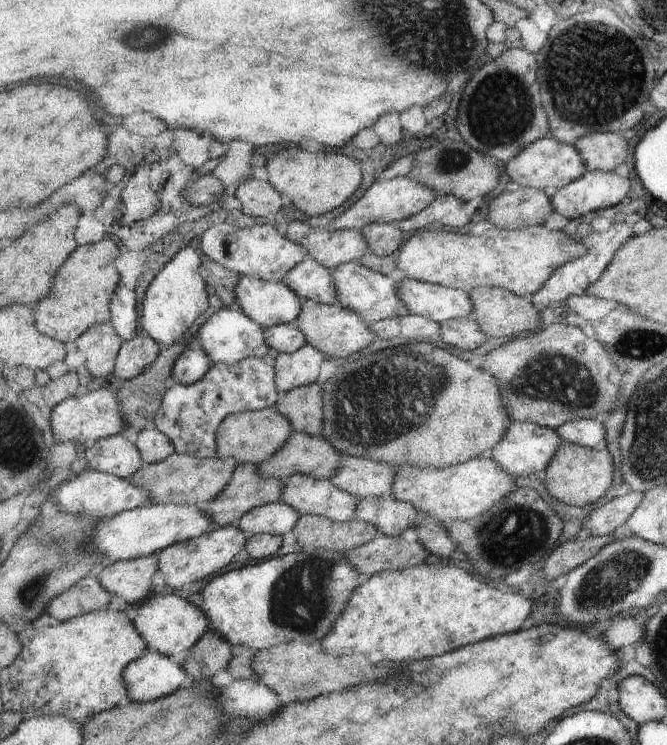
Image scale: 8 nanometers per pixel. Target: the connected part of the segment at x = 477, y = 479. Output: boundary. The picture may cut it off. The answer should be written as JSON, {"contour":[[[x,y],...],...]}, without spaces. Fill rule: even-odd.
{"contour":[[[488,455],[444,469],[422,469],[407,464],[398,468],[390,496],[398,501],[411,503],[417,510],[427,512],[429,521],[449,526],[452,522],[468,521],[489,512],[504,501],[509,493],[519,489],[516,478],[517,476],[511,476]]]}

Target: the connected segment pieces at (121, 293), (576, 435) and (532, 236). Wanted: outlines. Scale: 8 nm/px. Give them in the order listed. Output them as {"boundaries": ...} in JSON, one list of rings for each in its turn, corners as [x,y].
{"boundaries":[[[[121,283],[117,285],[116,292],[112,296],[112,323],[123,341],[130,341],[137,336],[137,324],[139,324],[139,302],[135,292]]],[[[596,418],[571,421],[554,431],[563,443],[573,443],[598,451],[606,448],[605,429]]],[[[543,224],[524,229],[500,229],[493,227],[482,235],[473,236],[452,229],[419,229],[399,250],[398,267],[407,277],[434,285],[451,286],[469,290],[477,286],[501,287],[528,298],[541,290],[541,285],[552,276],[558,266],[584,255],[586,246],[575,242],[563,230],[550,230]]]]}

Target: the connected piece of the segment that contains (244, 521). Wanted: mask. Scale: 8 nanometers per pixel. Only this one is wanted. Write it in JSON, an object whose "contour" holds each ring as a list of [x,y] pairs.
{"contour":[[[278,500],[250,510],[236,522],[236,526],[249,536],[265,533],[282,535],[294,530],[300,516],[295,508]]]}

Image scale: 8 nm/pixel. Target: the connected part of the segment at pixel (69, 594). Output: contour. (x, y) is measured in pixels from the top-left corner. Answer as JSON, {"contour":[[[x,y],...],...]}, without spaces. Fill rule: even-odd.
{"contour":[[[85,577],[53,599],[47,612],[62,623],[73,617],[107,609],[109,604],[111,604],[111,592],[101,584],[100,578]]]}

